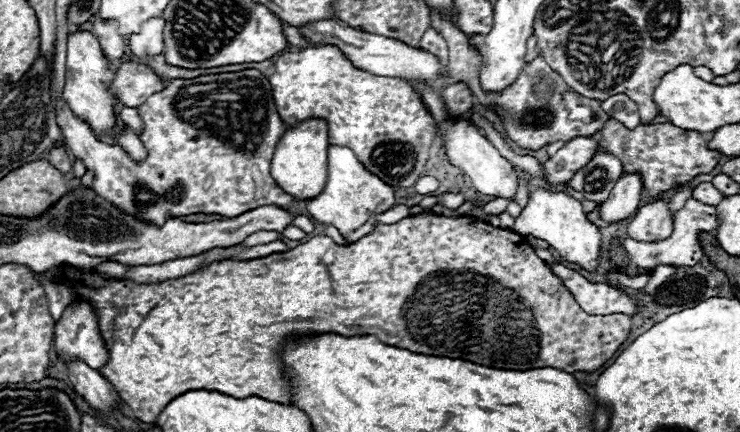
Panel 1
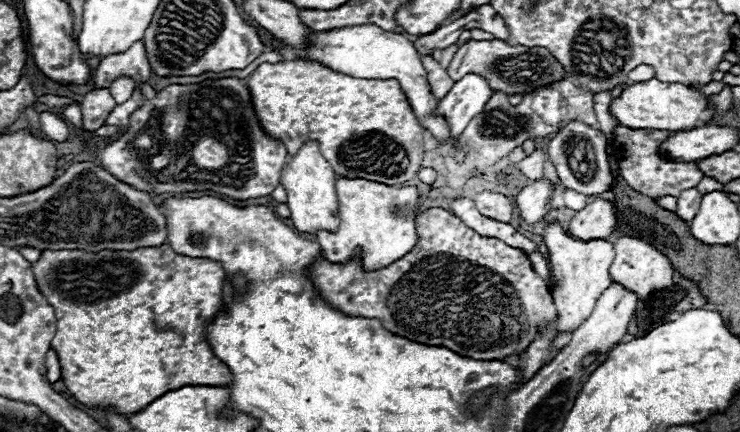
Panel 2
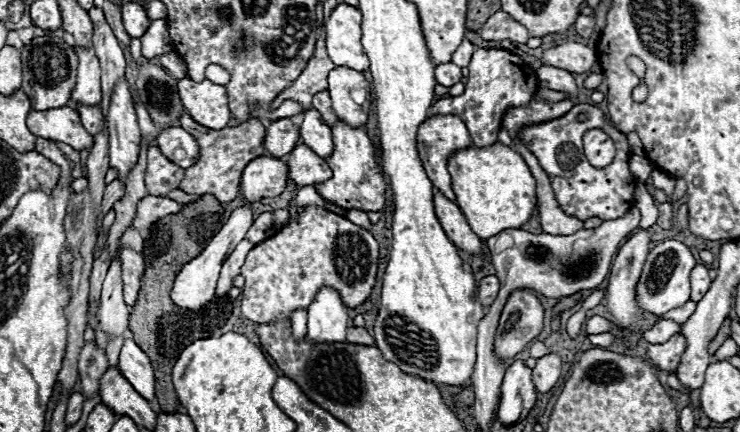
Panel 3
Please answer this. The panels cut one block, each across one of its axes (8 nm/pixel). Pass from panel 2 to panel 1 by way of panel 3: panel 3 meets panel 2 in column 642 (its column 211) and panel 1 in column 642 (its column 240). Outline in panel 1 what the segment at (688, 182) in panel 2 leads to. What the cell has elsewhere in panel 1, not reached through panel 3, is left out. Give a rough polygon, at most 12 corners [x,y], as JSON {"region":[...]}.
{"region":[[618,120],[600,144],[650,196],[710,174],[722,154],[696,130]]}

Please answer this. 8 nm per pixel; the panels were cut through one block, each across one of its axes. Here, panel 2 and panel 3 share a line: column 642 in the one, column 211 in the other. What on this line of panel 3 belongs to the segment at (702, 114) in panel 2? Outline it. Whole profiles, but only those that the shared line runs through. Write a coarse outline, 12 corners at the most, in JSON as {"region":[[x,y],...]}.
{"region":[[210,80],[178,82],[186,112],[222,130],[232,114],[226,88]]}

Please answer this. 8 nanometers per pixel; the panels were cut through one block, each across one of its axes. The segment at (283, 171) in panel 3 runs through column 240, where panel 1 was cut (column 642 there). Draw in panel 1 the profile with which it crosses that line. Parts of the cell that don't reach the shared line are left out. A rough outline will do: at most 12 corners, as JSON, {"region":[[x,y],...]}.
{"region":[[622,174],[600,218],[630,218],[644,192],[640,174]]}

